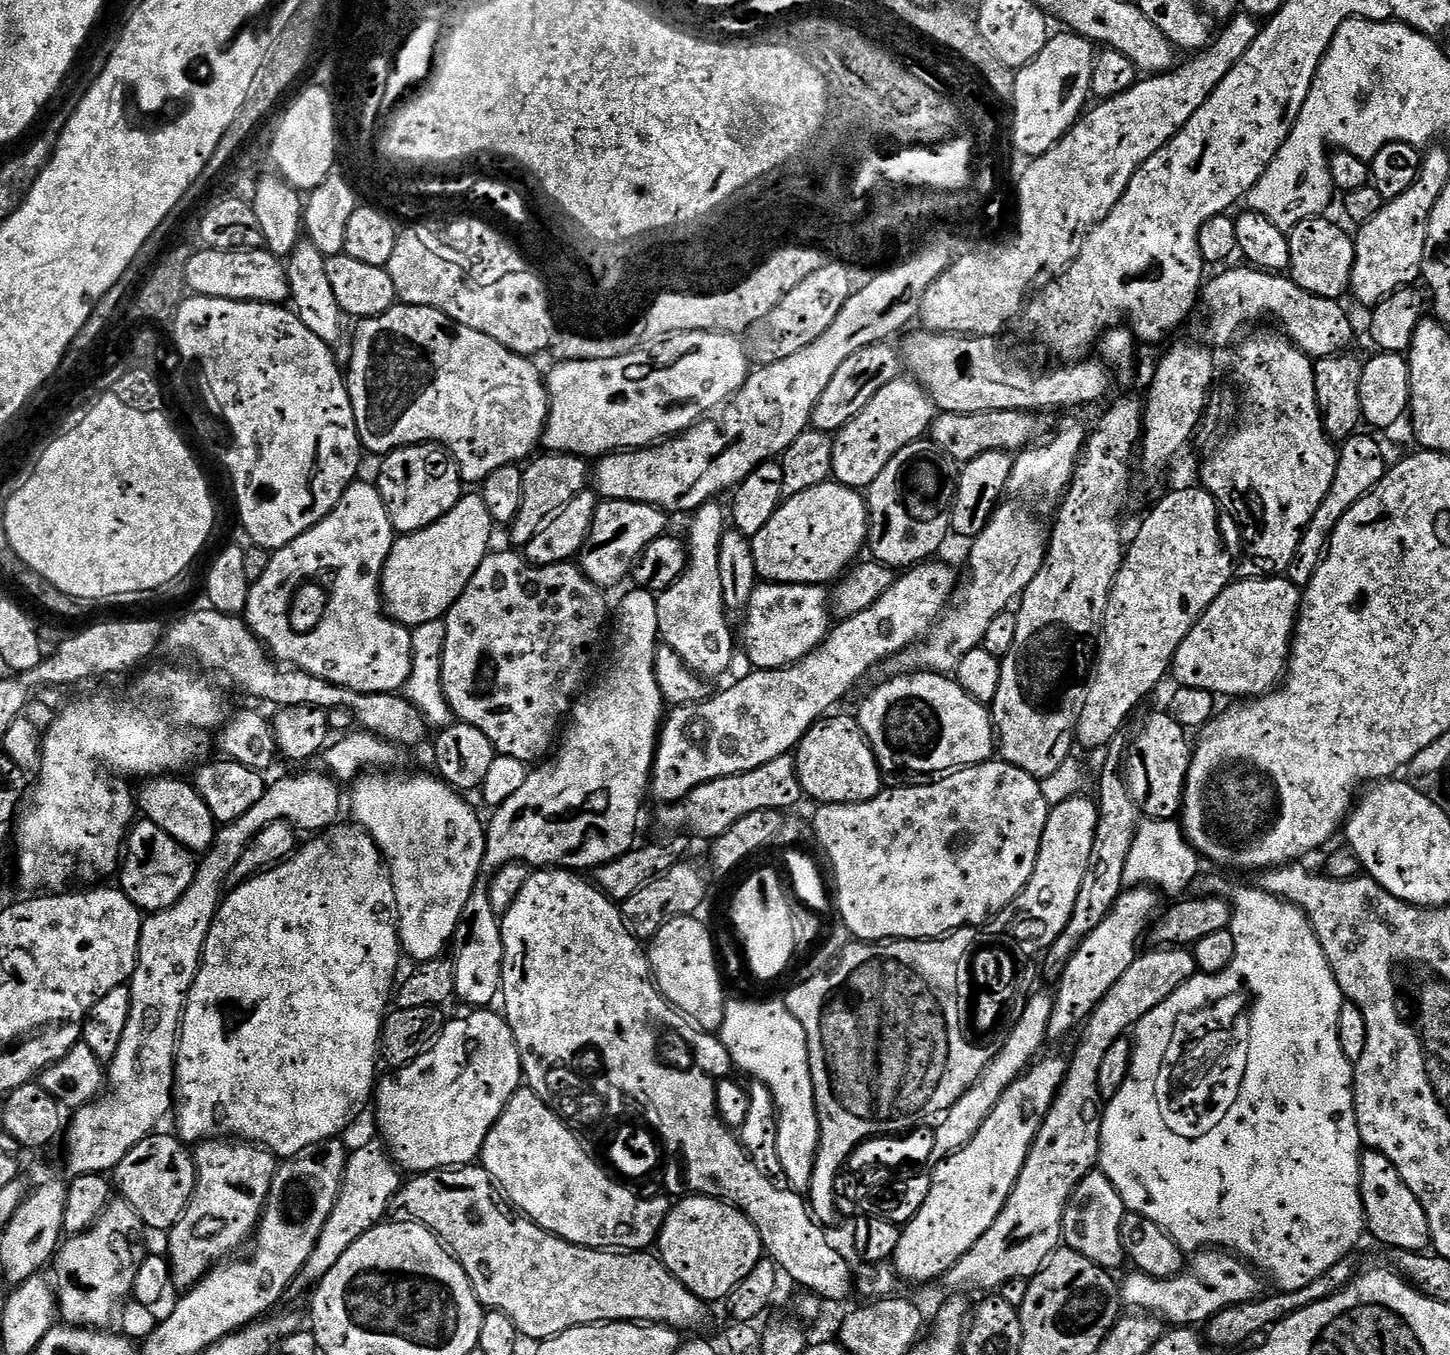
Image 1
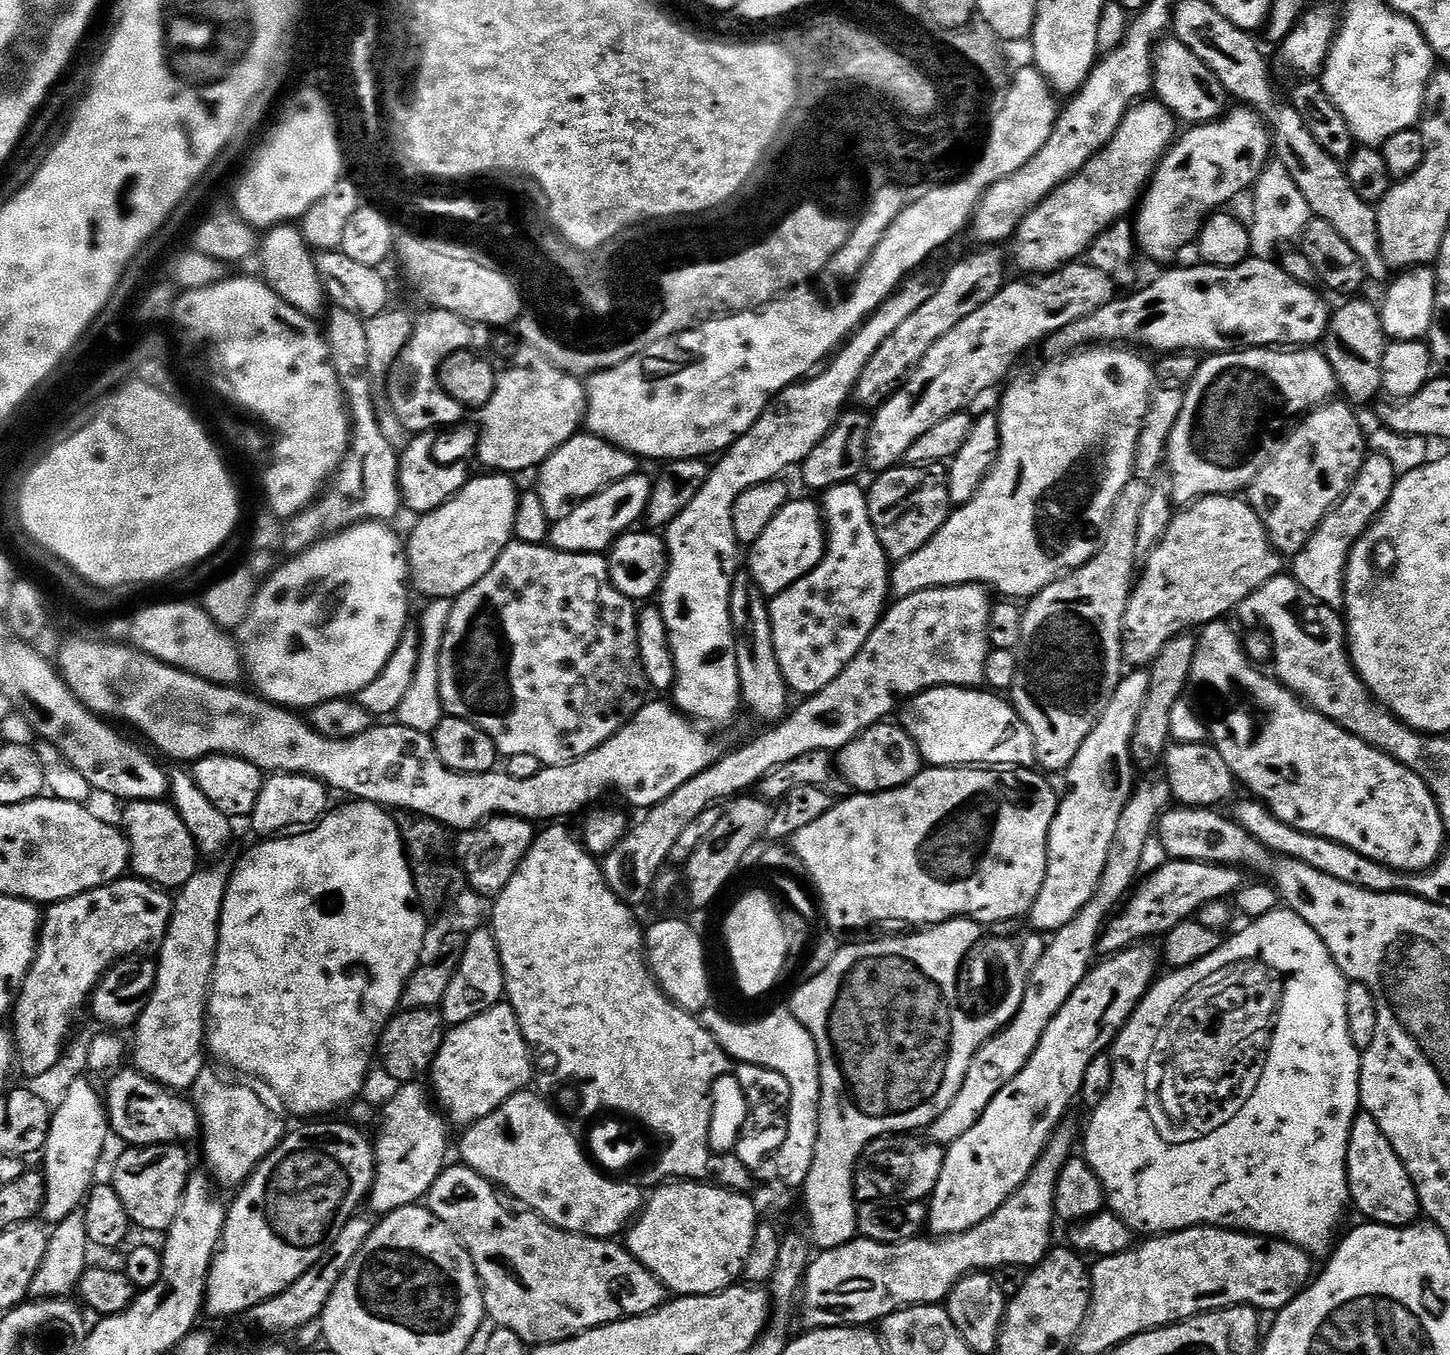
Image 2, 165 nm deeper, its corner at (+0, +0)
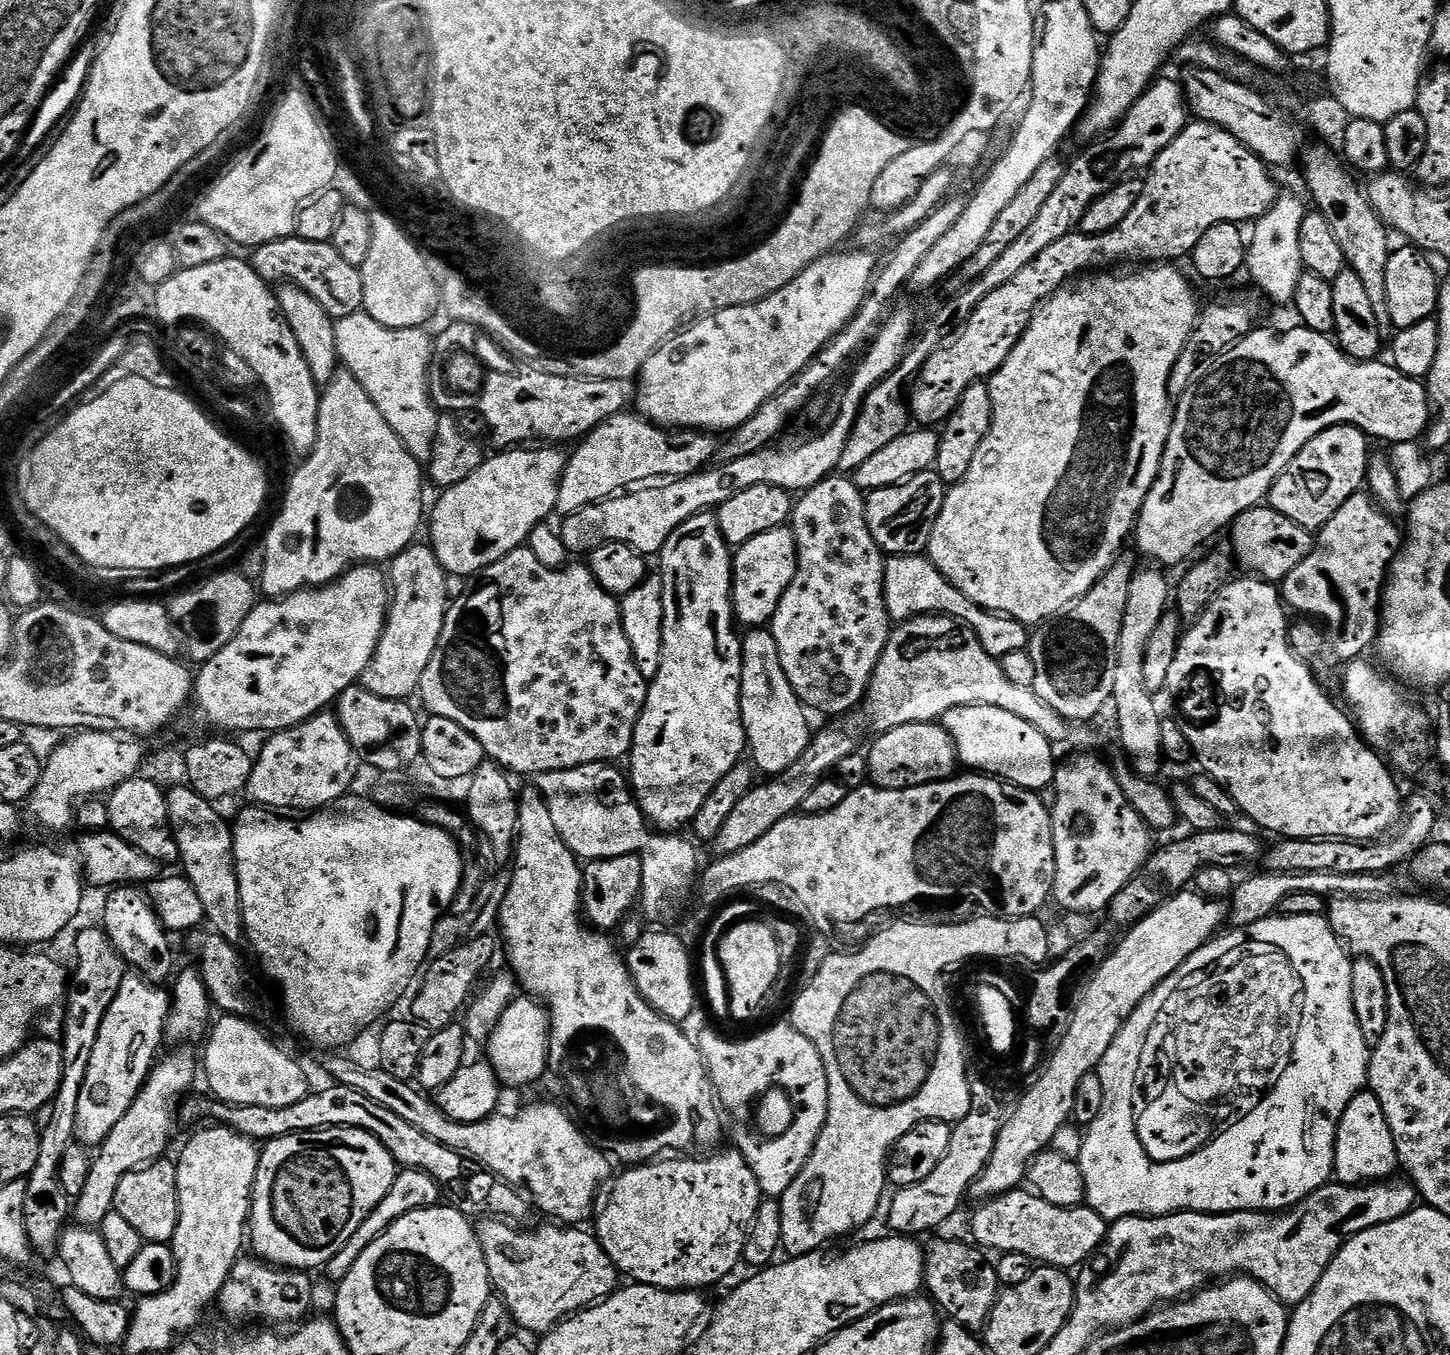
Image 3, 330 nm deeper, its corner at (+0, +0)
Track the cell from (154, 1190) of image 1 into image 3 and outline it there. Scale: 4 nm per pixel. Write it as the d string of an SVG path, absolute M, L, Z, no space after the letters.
M161 1158L144 1165L143 1168L135 1168L133 1172L128 1172L118 1182L114 1202L112 1207L115 1212L122 1214L134 1230L138 1230L140 1237L150 1244L167 1244L171 1245L174 1238L174 1230L178 1230L178 1174L176 1173L175 1163L168 1158Z

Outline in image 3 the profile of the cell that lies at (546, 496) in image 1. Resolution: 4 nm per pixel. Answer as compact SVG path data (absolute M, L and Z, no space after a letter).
M632 410L614 414L614 418L606 418L606 422L583 437L573 447L577 448L572 456L570 452L567 457L558 486L556 512L561 517L569 516L633 486L660 482L665 478L693 476L709 467L717 445L717 437L711 432L694 428L662 428Z

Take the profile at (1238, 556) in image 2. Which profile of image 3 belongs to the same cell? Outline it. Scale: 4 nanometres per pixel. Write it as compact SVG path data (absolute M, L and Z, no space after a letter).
M1257 506L1249 512L1243 512L1231 525L1232 541L1230 547L1235 563L1244 567L1248 574L1255 574L1259 579L1269 582L1283 582L1310 553L1314 543L1311 531L1278 514L1270 506Z

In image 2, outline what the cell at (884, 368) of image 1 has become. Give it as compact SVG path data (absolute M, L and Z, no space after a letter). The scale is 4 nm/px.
M984 246L973 256L968 256L965 260L960 260L948 272L948 277L944 280L941 288L937 287L933 291L930 298L926 298L926 302L922 302L922 306L918 306L918 310L914 310L914 314L910 314L910 318L906 318L906 322L902 322L902 326L898 326L898 330L894 330L894 334L890 334L890 338L886 338L886 342L882 342L882 346L878 346L878 354L874 354L874 358L870 358L870 362L866 362L866 368L862 370L862 376L858 378L854 389L854 404L860 410L875 410L896 391L898 385L911 373L912 369L920 363L920 359L930 350L930 346L934 346L934 342L938 342L938 338L946 338L946 334L950 334L950 330L954 330L954 326L958 326L958 322L965 321L970 318L970 314L974 314L974 310L978 310L978 306L985 304L990 298L994 298L994 294L998 294L998 290L1002 290L1006 283L1004 277L1004 252L1000 246Z

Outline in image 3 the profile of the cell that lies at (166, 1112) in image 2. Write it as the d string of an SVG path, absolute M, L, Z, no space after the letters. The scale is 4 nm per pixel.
M328 1087L332 1088L324 1088L321 1092L309 1091L308 1096L302 1098L302 1102L294 1102L294 1106L282 1106L281 1108L226 1104L215 1098L209 1099L207 1095L204 1095L205 1097L189 1095L187 1097L189 1100L185 1099L179 1105L178 1116L179 1119L181 1116L186 1123L192 1124L191 1126L200 1126L205 1122L212 1121L225 1128L233 1128L238 1134L247 1136L253 1142L277 1140L295 1132L317 1132L319 1128L366 1130L370 1134L374 1134L374 1138L378 1138L378 1142L382 1142L382 1146L386 1146L386 1150L396 1159L400 1168L417 1168L423 1172L429 1172L442 1186L461 1183L462 1177L465 1175L465 1157L438 1142L434 1142L434 1138L422 1134L422 1130L418 1130L418 1126L410 1126L410 1122L405 1122L404 1119L398 1118L398 1114L386 1110L386 1106L378 1106L378 1102L374 1102L374 1098L366 1098L366 1094L353 1088Z

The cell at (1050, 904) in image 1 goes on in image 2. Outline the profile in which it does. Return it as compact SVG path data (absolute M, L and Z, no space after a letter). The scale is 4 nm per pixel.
M1132 670L1121 679L1114 690L1106 710L1098 718L1094 730L1082 742L1078 754L1074 754L1074 762L1066 770L1067 791L1059 797L1056 805L1056 817L1050 826L1048 839L1048 865L1046 866L1046 882L1042 882L1042 890L1034 902L1030 913L1030 921L1040 932L1051 934L1066 922L1070 922L1090 902L1098 882L1102 878L1102 870L1106 866L1106 854L1110 854L1110 842L1114 838L1114 830L1118 830L1118 818L1124 808L1125 797L1120 796L1120 767L1129 763L1132 735L1135 723L1142 713L1146 702L1149 673L1144 670Z

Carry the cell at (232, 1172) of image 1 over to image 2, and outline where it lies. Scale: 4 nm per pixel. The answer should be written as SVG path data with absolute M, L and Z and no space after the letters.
M206 1066L201 1070L191 1086L190 1099L200 1116L207 1171L221 1189L236 1190L250 1179L252 1171L284 1141L286 1127L250 1085L227 1080L219 1072L221 1069L216 1068Z

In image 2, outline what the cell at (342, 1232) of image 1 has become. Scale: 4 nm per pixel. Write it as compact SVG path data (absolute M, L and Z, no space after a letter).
M420 1082L399 1085L395 1089L397 1092L389 1098L388 1105L382 1108L382 1119L378 1124L380 1133L374 1136L376 1173L372 1179L372 1190L366 1197L367 1203L372 1203L373 1210L380 1212L379 1214L402 1210L411 1204L419 1205L427 1197L430 1186L434 1186L434 1182L446 1167L444 1159L448 1156L449 1125L445 1117L434 1107L429 1089L425 1085L424 1089L422 1085Z

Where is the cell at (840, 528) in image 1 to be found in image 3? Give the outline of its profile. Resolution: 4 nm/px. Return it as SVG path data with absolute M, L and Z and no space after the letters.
M791 527L766 530L758 538L739 545L732 558L732 611L745 629L765 627L776 612L782 594L796 573L796 539Z

